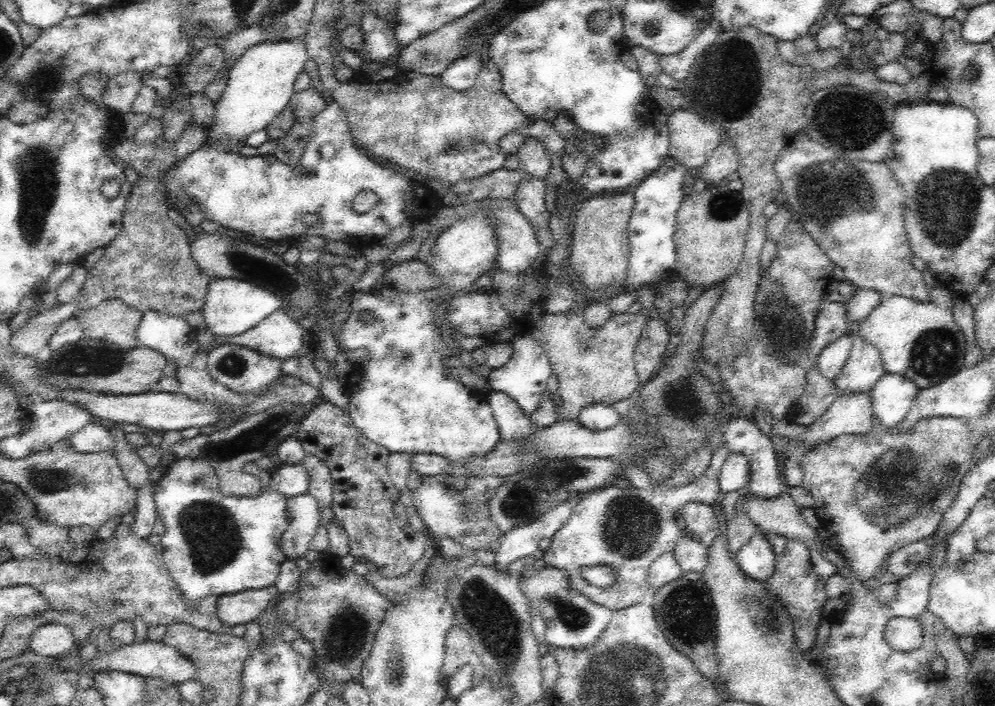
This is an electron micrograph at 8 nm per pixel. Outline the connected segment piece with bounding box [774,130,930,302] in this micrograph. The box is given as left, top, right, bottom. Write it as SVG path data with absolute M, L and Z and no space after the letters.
M805 130L793 136L777 157L775 173L781 182L783 202L788 203L791 218L799 220L824 254L840 266L845 280L854 288L867 288L881 292L884 299L904 296L919 302L930 302L930 288L926 287L922 271L912 265L913 252L904 229L904 189L894 179L892 171L882 162L840 157L810 138Z

